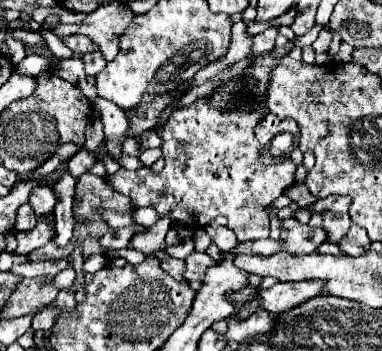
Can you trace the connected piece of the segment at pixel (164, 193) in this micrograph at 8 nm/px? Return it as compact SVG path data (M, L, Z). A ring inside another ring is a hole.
M197 99L191 105L177 107L169 119L157 127L157 135L163 139L161 151L165 159L163 171L155 173L149 167L141 167L137 171L119 169L115 175L107 175L107 183L117 189L119 193L127 195L131 199L133 209L141 207L153 207L159 217L167 215L173 225L181 225L187 229L199 229L211 223L215 217L223 215L227 217L227 225L231 231L235 231L239 243L243 241L255 241L269 237L269 217L267 207L271 201L275 201L289 185L295 181L295 163L291 159L285 159L277 165L265 165L259 155L259 141L255 137L257 123L269 113L267 105L259 109L259 105L245 105L243 109L219 109L211 105L207 99Z

